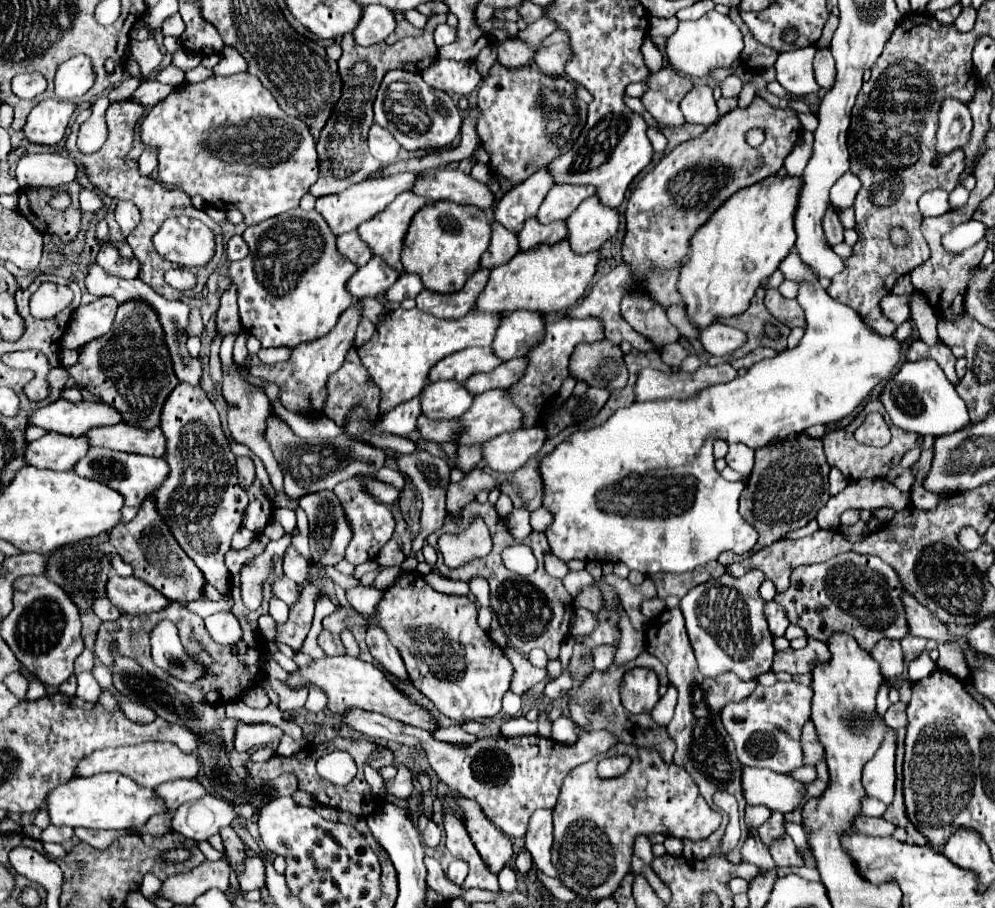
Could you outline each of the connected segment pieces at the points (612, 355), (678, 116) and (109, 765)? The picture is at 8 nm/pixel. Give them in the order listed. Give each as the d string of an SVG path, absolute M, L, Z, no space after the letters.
M608 339L578 345L570 359L570 373L590 387L622 389L628 381L624 353Z
M662 67L662 71L650 75L646 83L650 89L642 97L642 103L646 105L648 113L658 121L658 125L660 127L684 125L684 117L678 103L692 89L692 81L688 77L682 77L680 73L674 73L668 67Z
M140 743L140 745L132 745L132 747L94 751L88 757L80 759L76 765L76 775L82 775L82 777L90 777L96 773L106 773L106 771L126 775L126 777L134 779L136 785L154 789L166 781L196 777L200 771L200 761L194 755L188 755L170 743Z

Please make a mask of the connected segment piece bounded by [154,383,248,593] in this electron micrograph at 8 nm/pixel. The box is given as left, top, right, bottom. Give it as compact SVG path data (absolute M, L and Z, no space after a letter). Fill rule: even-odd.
M180 383L166 399L160 427L166 437L170 473L154 493L158 511L170 525L180 547L204 573L206 581L220 593L226 593L230 589L230 573L224 555L230 551L232 535L242 525L248 497L238 485L236 457L228 449L228 437L220 427L218 411L200 385Z

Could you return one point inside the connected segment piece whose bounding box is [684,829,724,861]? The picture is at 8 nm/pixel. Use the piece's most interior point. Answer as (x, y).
(693, 850)

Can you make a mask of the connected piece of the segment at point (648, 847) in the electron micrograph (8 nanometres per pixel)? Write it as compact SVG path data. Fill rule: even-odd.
M638 835L638 839L634 841L634 855L638 855L646 863L650 863L654 859L652 843L650 843L650 839L646 835Z

